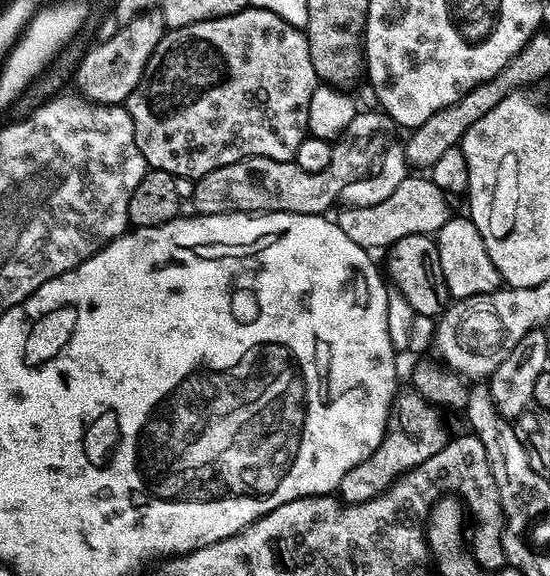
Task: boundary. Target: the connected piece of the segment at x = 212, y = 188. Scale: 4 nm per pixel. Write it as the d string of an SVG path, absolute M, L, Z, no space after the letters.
M380 109L358 110L357 116L333 143L331 165L319 173L307 173L299 169L295 161L280 163L267 157L251 157L223 165L203 178L196 180L193 187L193 208L199 215L221 215L224 211L264 213L286 211L300 215L325 215L328 207L338 202L340 190L345 185L368 175L378 166L391 140L395 124L390 115Z

